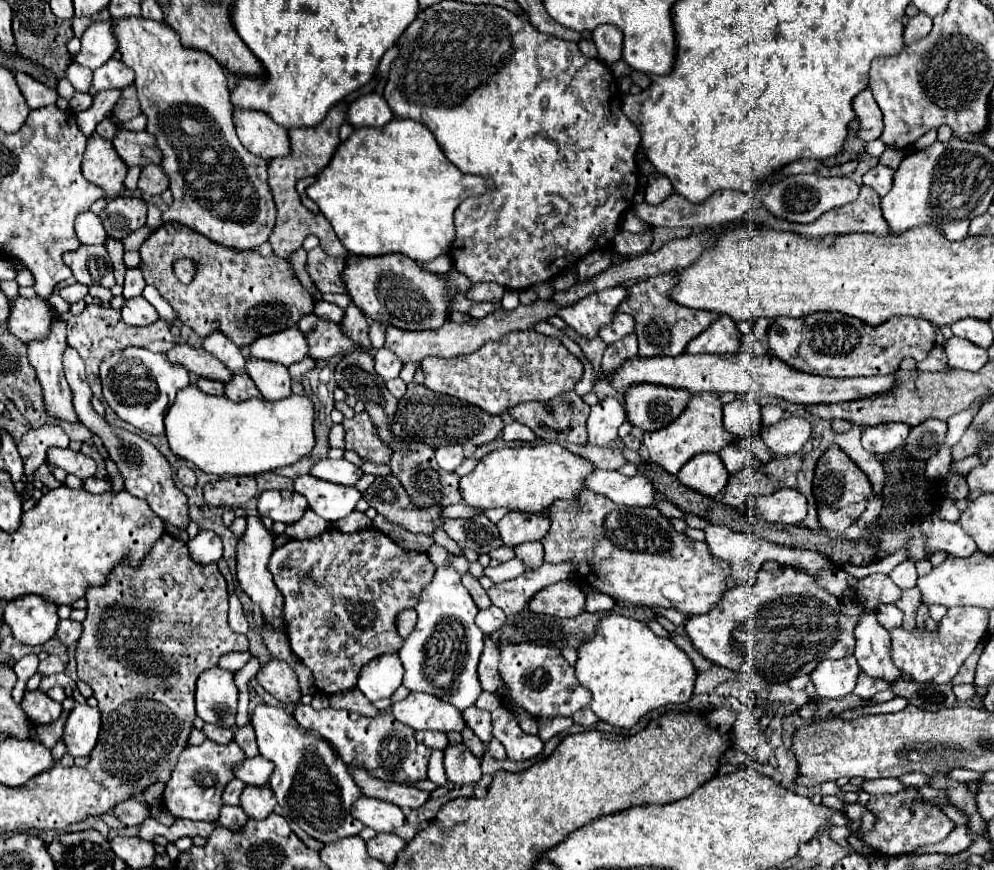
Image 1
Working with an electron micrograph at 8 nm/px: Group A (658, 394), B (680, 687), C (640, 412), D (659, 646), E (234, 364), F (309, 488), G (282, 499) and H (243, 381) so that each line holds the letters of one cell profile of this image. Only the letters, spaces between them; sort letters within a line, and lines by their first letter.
A C
B D
E
F
G
H

